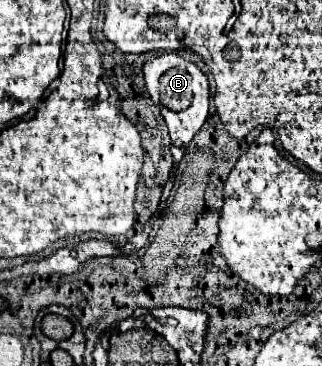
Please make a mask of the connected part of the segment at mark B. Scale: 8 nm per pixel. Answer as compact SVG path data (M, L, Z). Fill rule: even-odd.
M168 52L168 54L156 56L144 64L144 80L146 80L146 88L150 92L152 102L158 104L158 108L164 116L172 144L178 148L186 148L188 142L196 136L196 132L202 128L202 124L208 118L210 86L208 86L206 74L194 62L188 62L182 56ZM172 110L180 110L180 112L172 112Z

